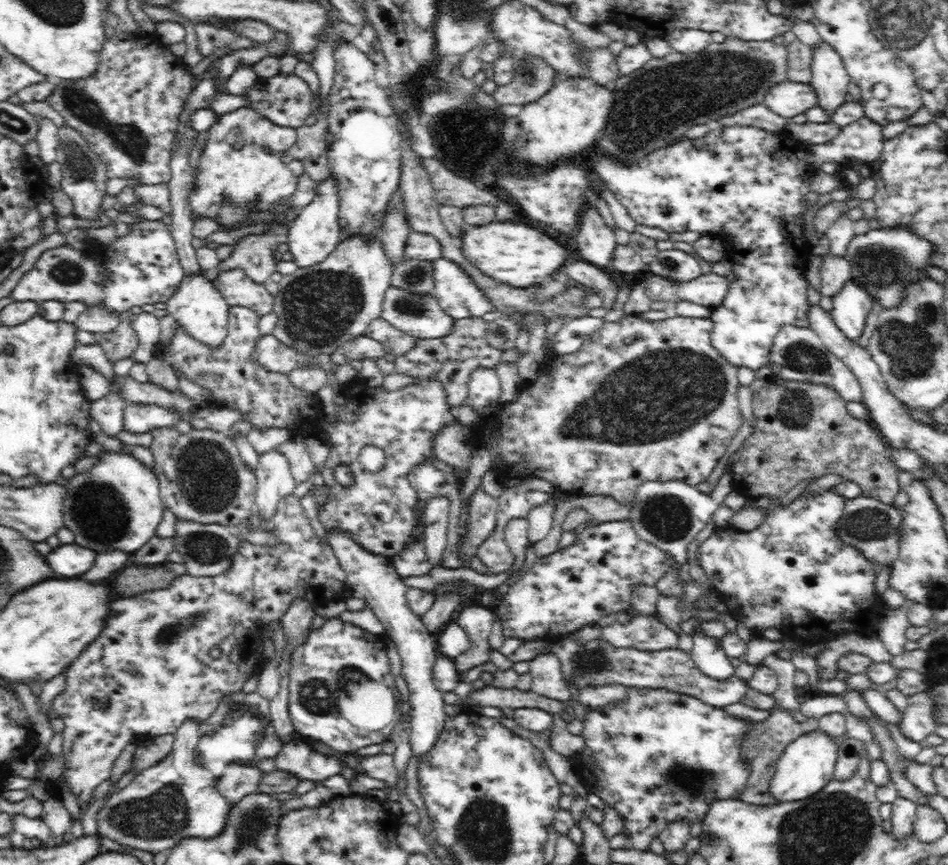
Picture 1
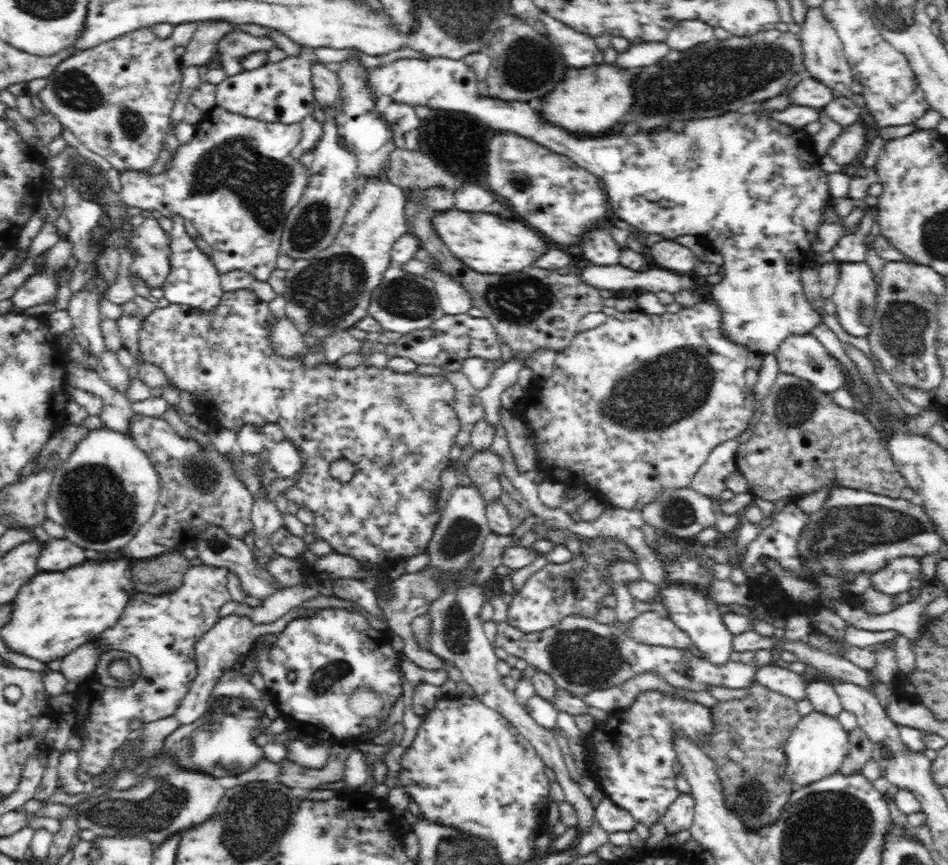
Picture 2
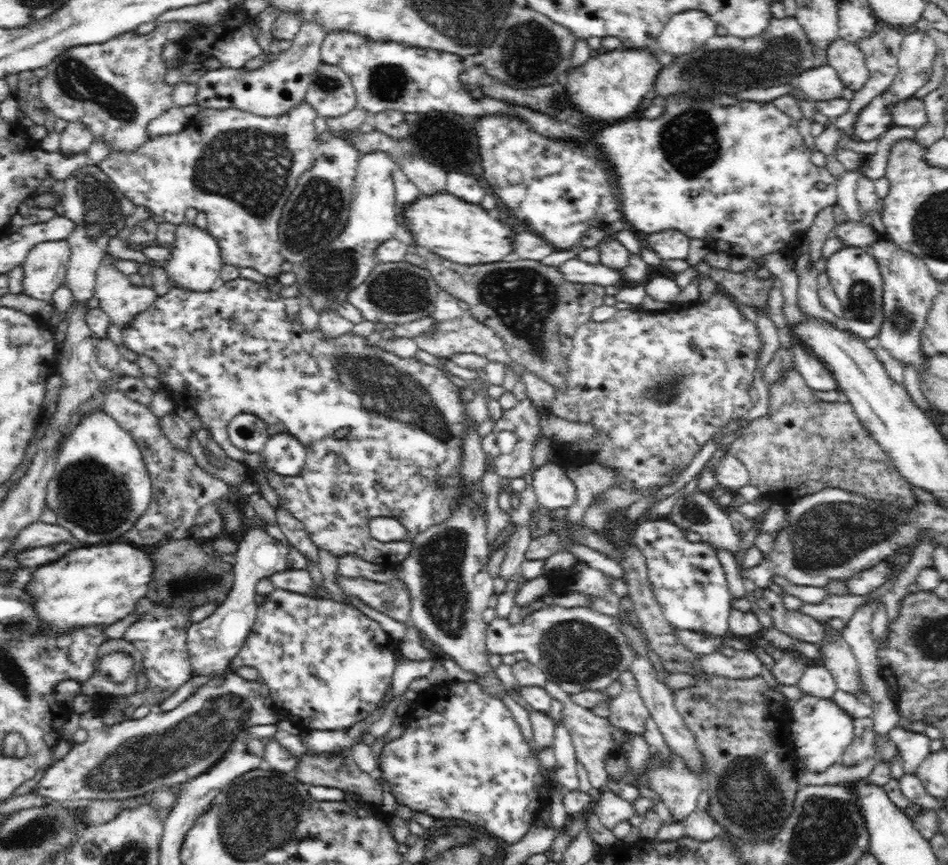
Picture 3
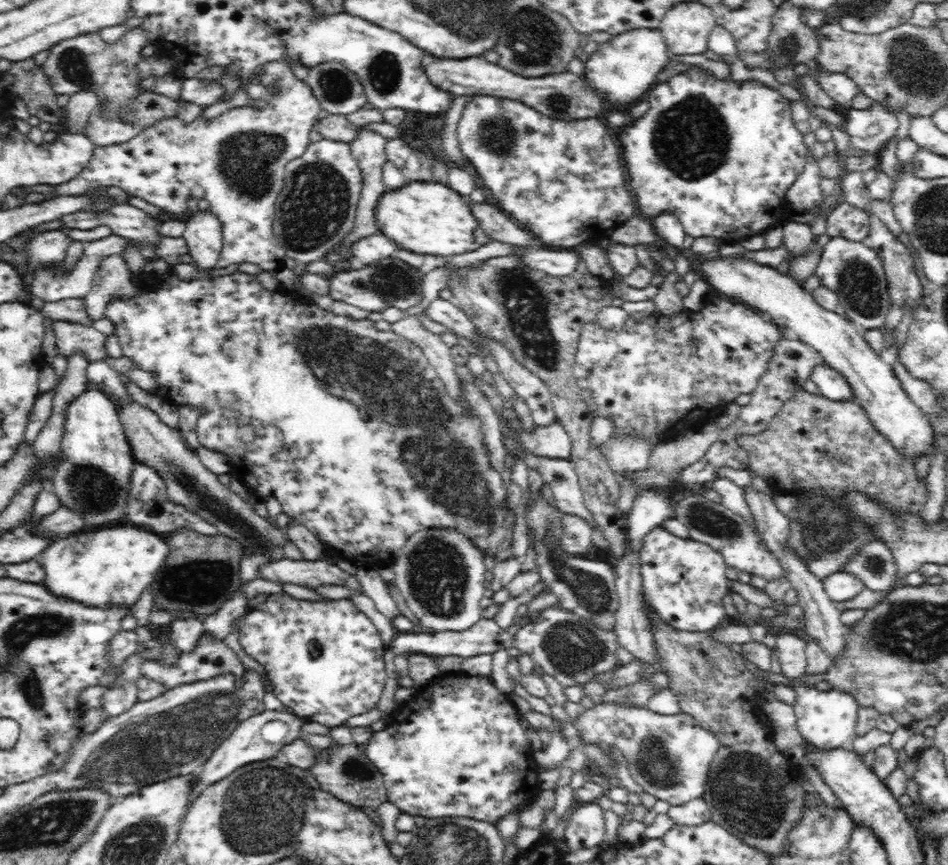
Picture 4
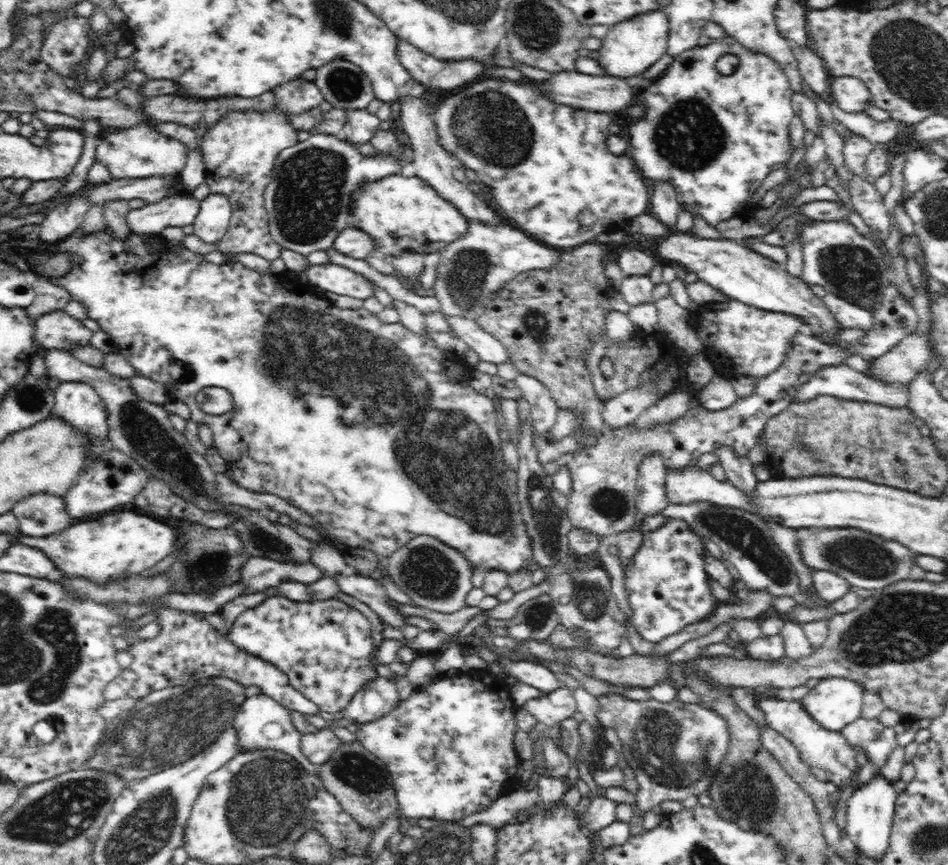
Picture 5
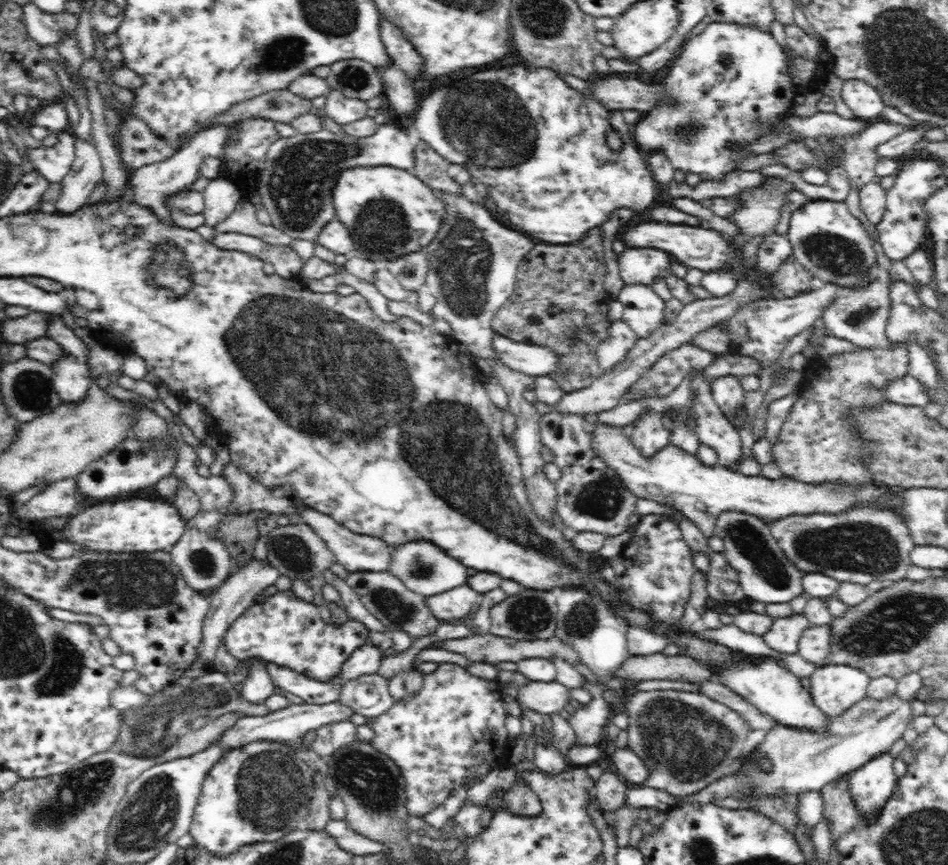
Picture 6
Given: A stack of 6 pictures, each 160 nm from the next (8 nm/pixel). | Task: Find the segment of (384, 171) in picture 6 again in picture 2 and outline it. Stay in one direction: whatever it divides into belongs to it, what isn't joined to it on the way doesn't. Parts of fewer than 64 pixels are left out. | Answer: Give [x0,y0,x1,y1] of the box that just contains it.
[430,208,546,274]

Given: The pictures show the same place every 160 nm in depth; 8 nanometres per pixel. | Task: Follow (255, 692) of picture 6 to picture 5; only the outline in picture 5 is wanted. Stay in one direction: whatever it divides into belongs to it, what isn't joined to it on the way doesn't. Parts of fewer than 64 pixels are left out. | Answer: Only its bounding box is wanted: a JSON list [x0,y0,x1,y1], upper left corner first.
[232,693,311,768]

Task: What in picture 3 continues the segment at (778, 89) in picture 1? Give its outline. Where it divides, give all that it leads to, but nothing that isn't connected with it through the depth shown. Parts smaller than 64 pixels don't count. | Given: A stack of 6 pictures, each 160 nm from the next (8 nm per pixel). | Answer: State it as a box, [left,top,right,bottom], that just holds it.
[795,65,845,103]

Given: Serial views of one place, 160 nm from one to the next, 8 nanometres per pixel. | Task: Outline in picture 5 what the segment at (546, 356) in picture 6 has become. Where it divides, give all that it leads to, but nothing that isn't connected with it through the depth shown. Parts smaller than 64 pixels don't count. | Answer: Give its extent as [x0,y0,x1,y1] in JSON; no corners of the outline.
[445,315,509,364]

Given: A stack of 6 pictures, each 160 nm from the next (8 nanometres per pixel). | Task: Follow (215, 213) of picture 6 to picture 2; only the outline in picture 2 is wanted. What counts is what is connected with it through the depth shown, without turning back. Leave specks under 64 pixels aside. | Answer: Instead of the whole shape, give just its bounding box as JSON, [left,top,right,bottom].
[164,218,222,312]

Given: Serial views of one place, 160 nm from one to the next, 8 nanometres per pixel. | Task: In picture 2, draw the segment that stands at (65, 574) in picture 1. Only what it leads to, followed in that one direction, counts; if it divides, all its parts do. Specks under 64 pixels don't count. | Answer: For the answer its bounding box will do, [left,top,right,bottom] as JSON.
[36,539,86,572]

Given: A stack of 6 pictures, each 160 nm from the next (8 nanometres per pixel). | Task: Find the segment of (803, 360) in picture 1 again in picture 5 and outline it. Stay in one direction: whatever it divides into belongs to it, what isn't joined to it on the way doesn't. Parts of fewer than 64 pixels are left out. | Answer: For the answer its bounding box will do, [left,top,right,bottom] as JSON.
[794,364,909,408]

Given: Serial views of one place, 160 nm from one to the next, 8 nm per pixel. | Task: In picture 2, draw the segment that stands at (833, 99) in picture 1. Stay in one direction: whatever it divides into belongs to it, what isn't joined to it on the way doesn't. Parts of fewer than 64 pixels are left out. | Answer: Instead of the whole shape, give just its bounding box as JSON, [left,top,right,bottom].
[798,7,854,99]

